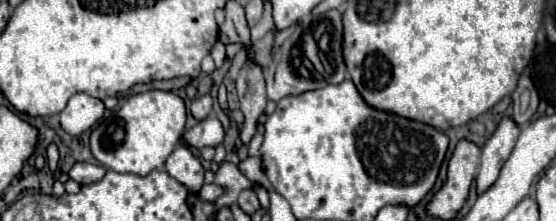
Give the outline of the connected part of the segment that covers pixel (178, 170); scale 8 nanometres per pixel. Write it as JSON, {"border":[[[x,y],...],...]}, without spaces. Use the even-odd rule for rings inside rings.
{"border":[[[177,146],[173,150],[173,154],[167,158],[165,170],[175,180],[185,184],[193,194],[199,192],[199,188],[203,186],[203,172],[205,172],[203,164],[201,164],[199,156],[195,156],[191,152],[189,146]]]}

